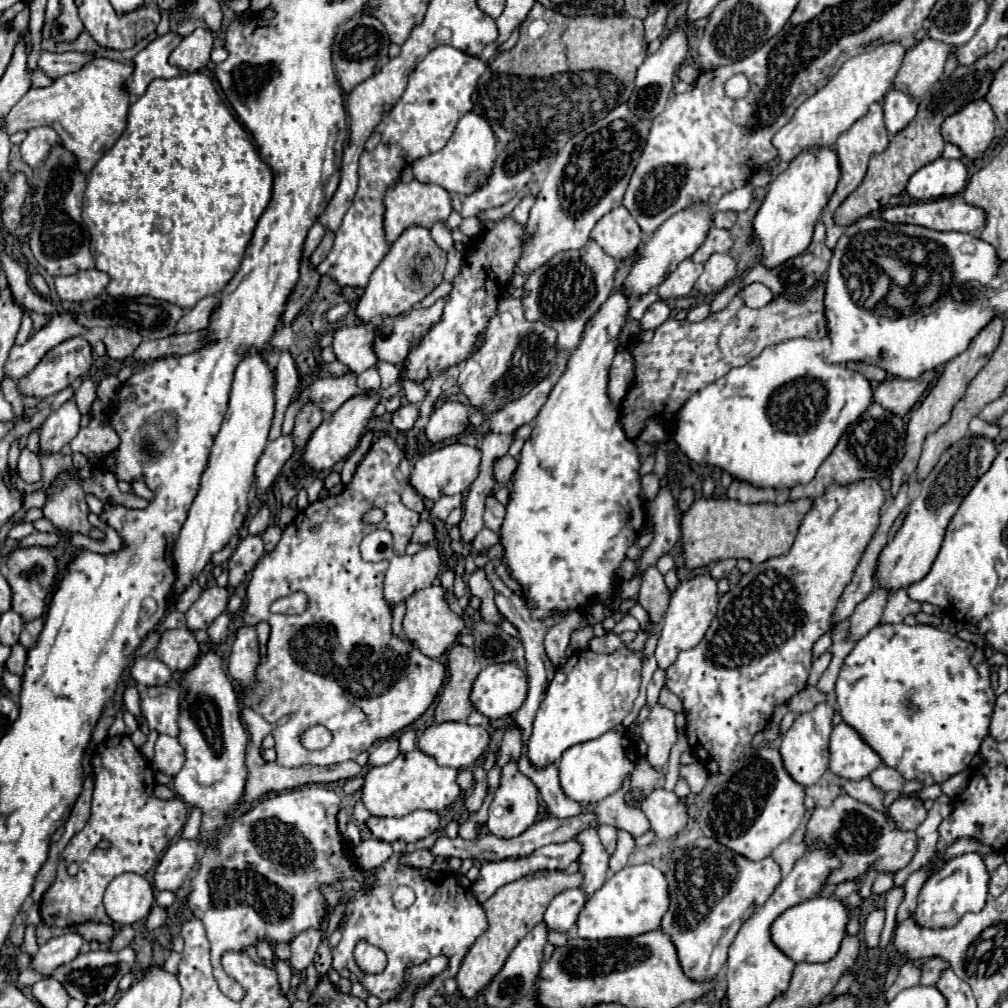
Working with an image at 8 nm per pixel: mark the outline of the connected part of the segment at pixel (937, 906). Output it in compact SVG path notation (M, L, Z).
M964 853L950 859L938 873L934 873L918 893L918 907L914 911L914 919L920 927L928 929L944 929L956 925L960 917L968 911L978 913L986 905L988 897L988 869L980 853Z

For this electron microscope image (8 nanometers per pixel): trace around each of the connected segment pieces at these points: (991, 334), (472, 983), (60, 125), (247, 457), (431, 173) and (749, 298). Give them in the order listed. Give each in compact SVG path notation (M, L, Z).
M994 317L968 345L966 351L962 351L960 355L956 355L952 361L946 363L942 375L938 377L936 385L930 389L930 393L922 399L922 403L912 409L910 413L910 419L908 419L908 427L906 427L906 453L902 457L902 461L898 463L898 467L894 469L892 473L892 487L890 487L890 497L894 497L896 489L900 489L900 485L904 481L910 479L910 475L916 471L916 465L918 465L918 459L920 459L920 453L922 453L922 445L924 445L924 439L928 433L936 431L938 427L942 427L948 419L950 419L950 413L952 413L952 407L956 405L956 401L960 401L960 397L966 393L966 387L968 383L976 377L976 373L988 363L988 359L992 357L996 345L1000 343L1000 337L1002 337L1002 323L1004 319L1002 317Z
M544 871L530 877L522 877L518 881L512 881L504 887L500 887L486 903L484 911L488 915L488 929L482 933L476 943L470 947L460 973L456 975L458 989L464 997L476 997L480 991L486 989L486 985L492 981L492 977L504 967L510 951L518 945L518 941L528 935L534 925L542 921L542 915L548 907L548 903L562 891L578 887L582 881L580 873L566 873L566 871Z
M94 59L84 69L58 77L48 89L30 89L4 119L8 125L8 135L48 125L64 141L64 147L76 157L78 169L88 175L96 161L112 147L112 141L116 141L116 137L120 137L124 131L130 105L124 81L132 69L132 63L124 65L112 59Z
M248 355L240 361L228 411L224 423L214 439L208 467L202 473L198 495L188 511L188 519L182 525L176 549L176 581L172 587L174 595L184 593L192 579L196 579L204 567L212 561L212 555L230 543L230 537L238 533L248 515L248 493L254 483L254 467L266 447L268 431L274 415L274 373L264 355Z
M470 111L460 119L446 147L440 149L438 153L416 159L412 163L412 171L420 183L434 183L446 189L448 193L468 195L468 193L474 193L480 185L484 185L484 181L488 179L488 173L492 171L494 159L496 159L496 135L480 115Z
M752 283L740 291L740 297L744 297L744 303L748 307L764 307L768 301L772 301L774 293L760 283Z

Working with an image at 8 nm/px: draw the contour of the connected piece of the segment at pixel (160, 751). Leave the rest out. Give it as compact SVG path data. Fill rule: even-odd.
M158 735L154 749L156 749L154 759L152 759L154 769L174 777L184 765L184 749L178 743L178 739L170 735Z

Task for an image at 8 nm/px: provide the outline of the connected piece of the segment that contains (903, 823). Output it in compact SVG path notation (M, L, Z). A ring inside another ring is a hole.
M914 795L910 797L900 797L896 799L890 807L890 817L894 819L896 827L902 831L916 831L916 827L926 819L926 807L922 805L922 801Z

